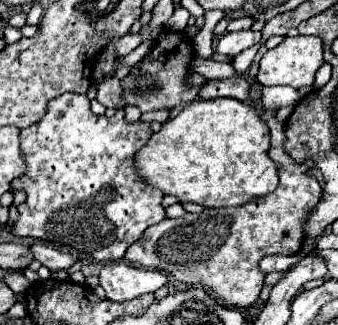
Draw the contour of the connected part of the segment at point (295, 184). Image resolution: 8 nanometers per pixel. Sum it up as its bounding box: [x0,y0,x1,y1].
[123,110,321,308]

